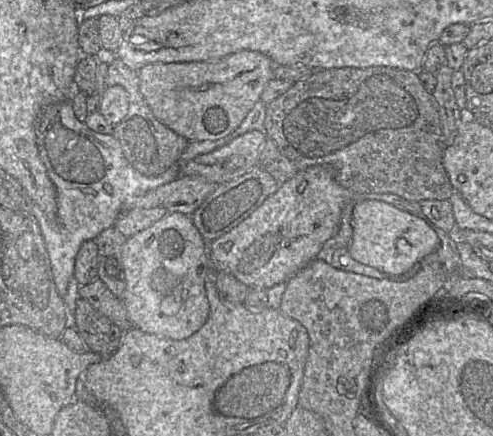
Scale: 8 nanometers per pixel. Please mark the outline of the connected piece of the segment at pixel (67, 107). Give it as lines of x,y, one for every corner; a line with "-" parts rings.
63,101
43,108
36,121
36,144
39,157
57,192
57,211
46,214
33,204
33,213
39,223
45,246
50,258
51,269
58,294
63,298
72,277
75,277
75,261
83,242
95,240
104,230
112,227
121,214
126,201
144,195
180,176
180,168
173,166
157,176
146,176
137,171
125,158
119,141
113,134
91,130
74,114
72,101

